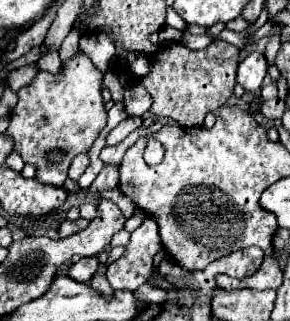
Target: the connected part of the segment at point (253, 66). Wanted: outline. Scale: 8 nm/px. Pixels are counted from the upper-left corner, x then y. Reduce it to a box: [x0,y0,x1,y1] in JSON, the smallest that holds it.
[237,53,267,91]

